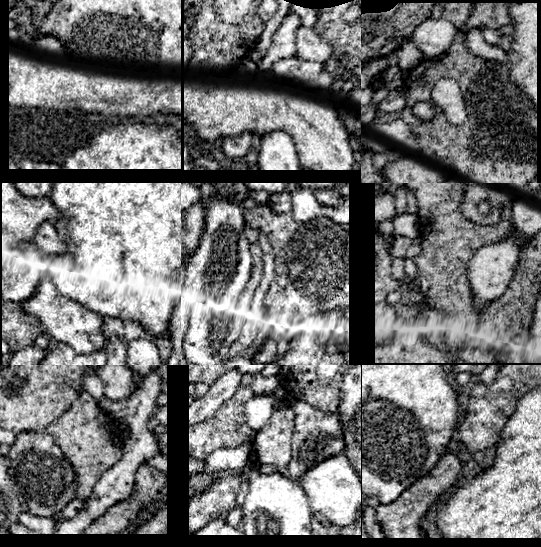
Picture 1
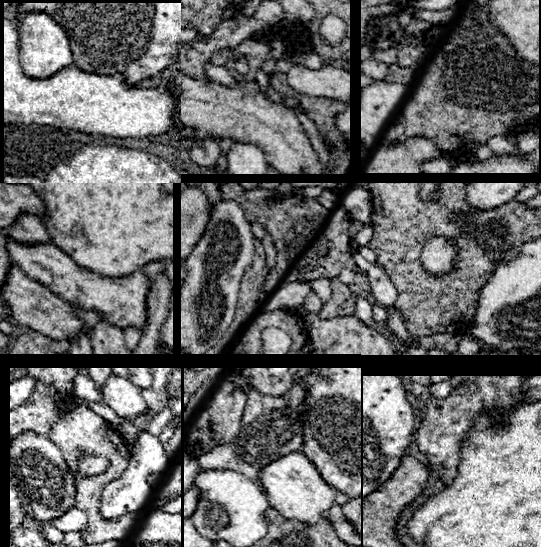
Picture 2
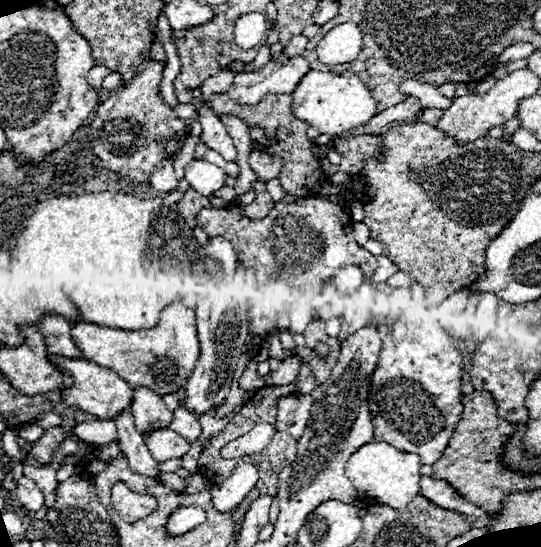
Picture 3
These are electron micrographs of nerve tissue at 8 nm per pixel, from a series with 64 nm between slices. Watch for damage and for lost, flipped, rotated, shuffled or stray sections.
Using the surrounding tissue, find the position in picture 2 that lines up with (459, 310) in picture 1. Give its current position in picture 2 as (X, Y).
(409, 292)

